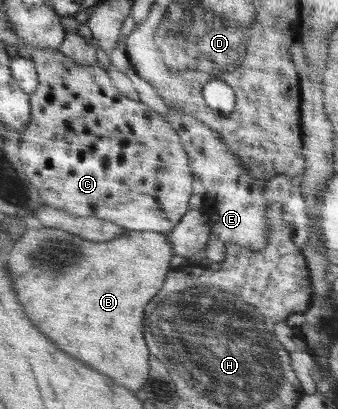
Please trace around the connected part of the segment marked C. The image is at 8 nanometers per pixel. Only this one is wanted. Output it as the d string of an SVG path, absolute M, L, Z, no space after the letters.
M45 49L42 51L33 50L31 55L39 85L29 95L31 120L28 122L28 126L20 131L19 157L21 158L22 165L24 165L24 172L26 177L28 177L29 183L40 194L42 204L72 213L73 215L108 220L124 227L128 231L152 231L166 235L180 222L184 213L189 210L188 204L192 196L192 182L194 180L188 155L183 149L182 142L176 131L168 124L164 117L158 114L158 112L154 112L146 104L122 96L112 83L106 70L99 68L97 64L78 65L72 63L68 57L59 51L46 51Z

